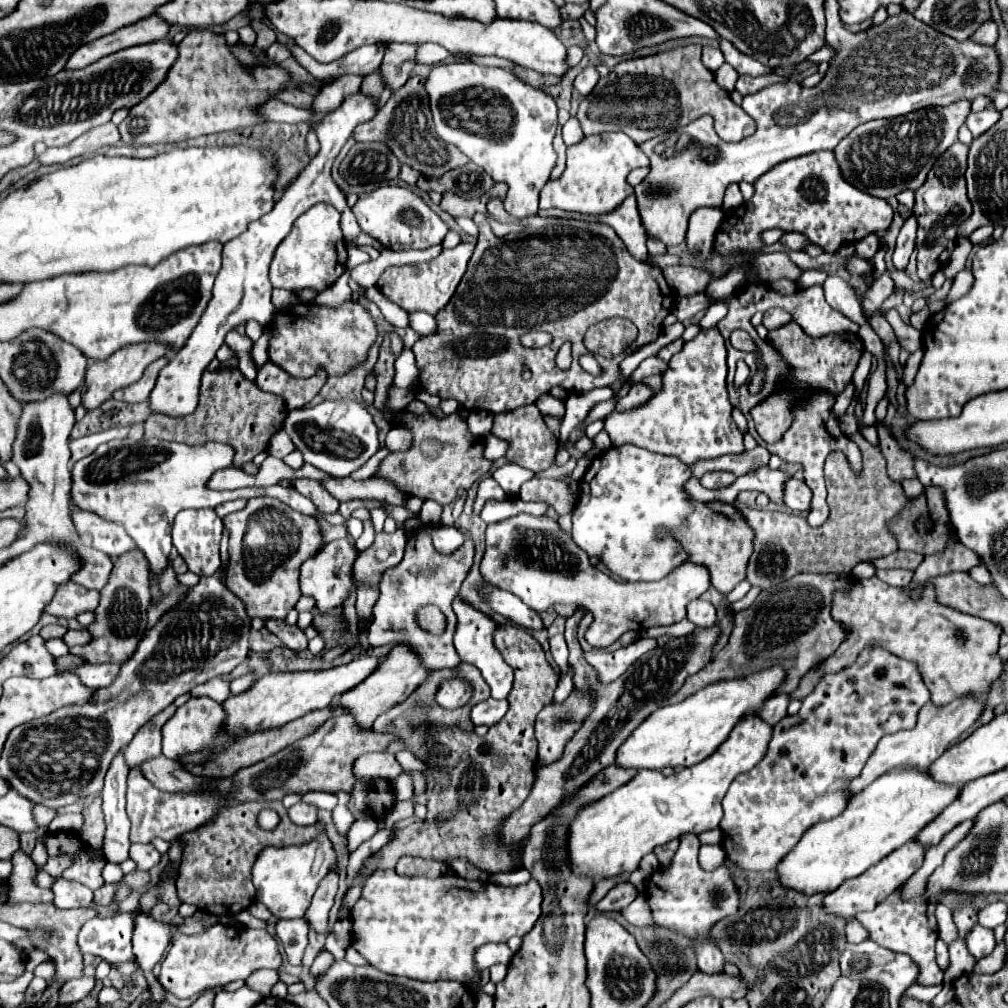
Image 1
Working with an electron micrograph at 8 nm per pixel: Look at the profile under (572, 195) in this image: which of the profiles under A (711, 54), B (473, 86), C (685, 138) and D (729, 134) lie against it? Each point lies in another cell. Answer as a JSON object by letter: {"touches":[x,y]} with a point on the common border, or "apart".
{"A":"apart","B":{"touches":[539,193]},"C":{"touches":[645,154]},"D":{"touches":[607,131]}}

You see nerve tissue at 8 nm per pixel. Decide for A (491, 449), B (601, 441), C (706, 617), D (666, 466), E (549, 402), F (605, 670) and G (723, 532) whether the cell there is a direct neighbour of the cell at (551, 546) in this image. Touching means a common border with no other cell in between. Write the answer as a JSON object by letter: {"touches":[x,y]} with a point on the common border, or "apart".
{"A":"apart","B":"apart","C":{"touches":[689,603]},"D":{"touches":[646,580]},"E":"apart","F":{"touches":[603,648]},"G":{"touches":[703,566]}}

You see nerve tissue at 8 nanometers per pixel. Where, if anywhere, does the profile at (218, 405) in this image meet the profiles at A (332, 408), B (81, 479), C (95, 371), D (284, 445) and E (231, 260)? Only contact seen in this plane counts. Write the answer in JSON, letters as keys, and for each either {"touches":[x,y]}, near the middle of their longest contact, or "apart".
{"A":{"touches":[286,418]},"B":{"touches":[196,444]},"C":"apart","D":{"touches":[271,437]},"E":{"touches":[189,413]}}

